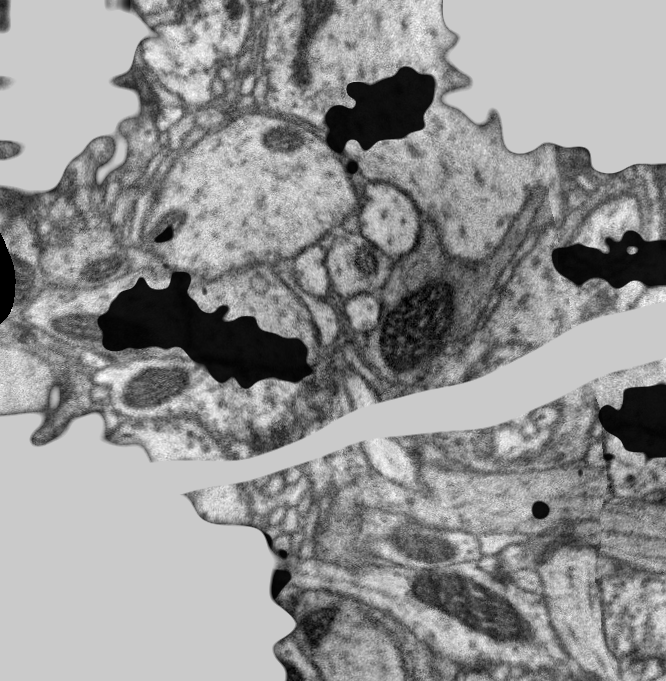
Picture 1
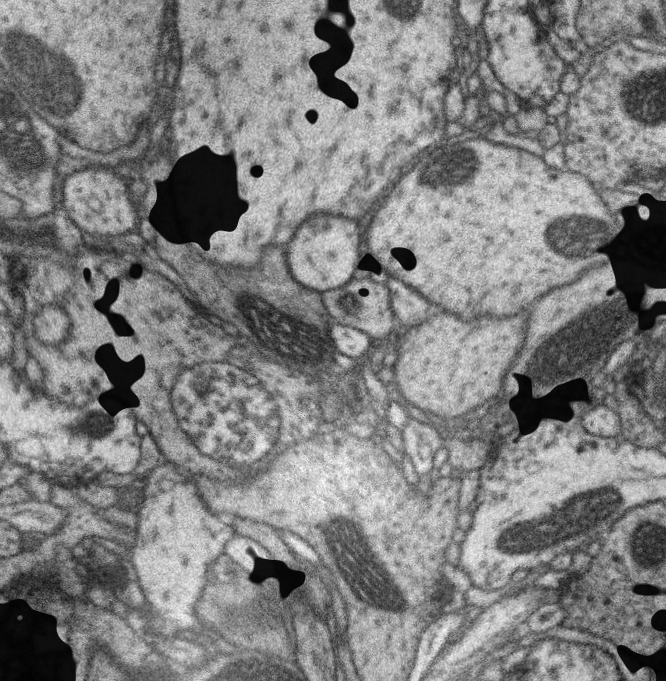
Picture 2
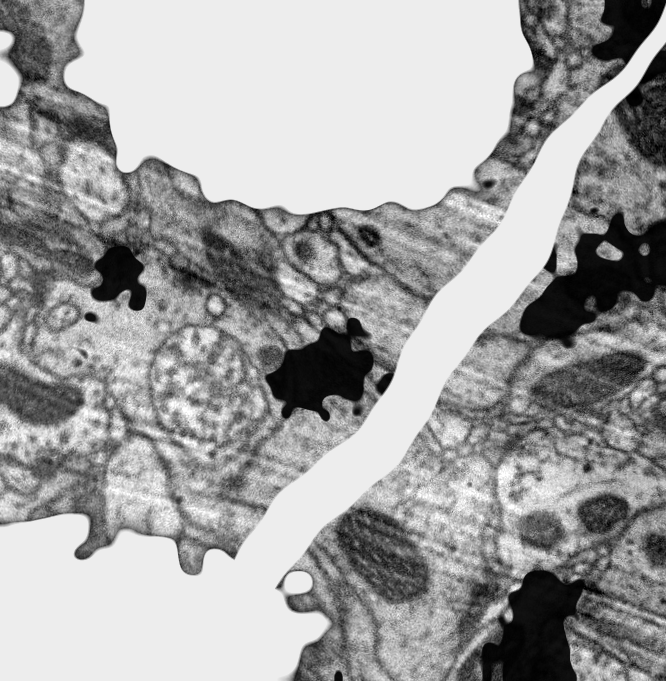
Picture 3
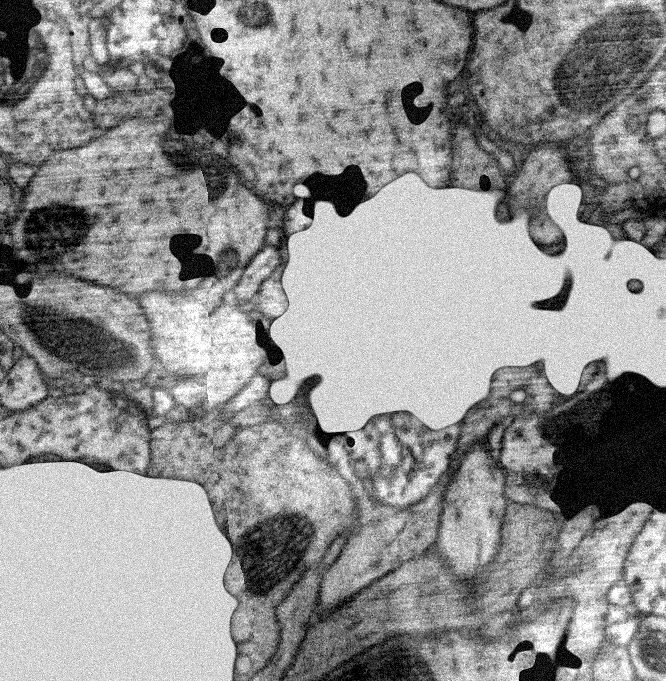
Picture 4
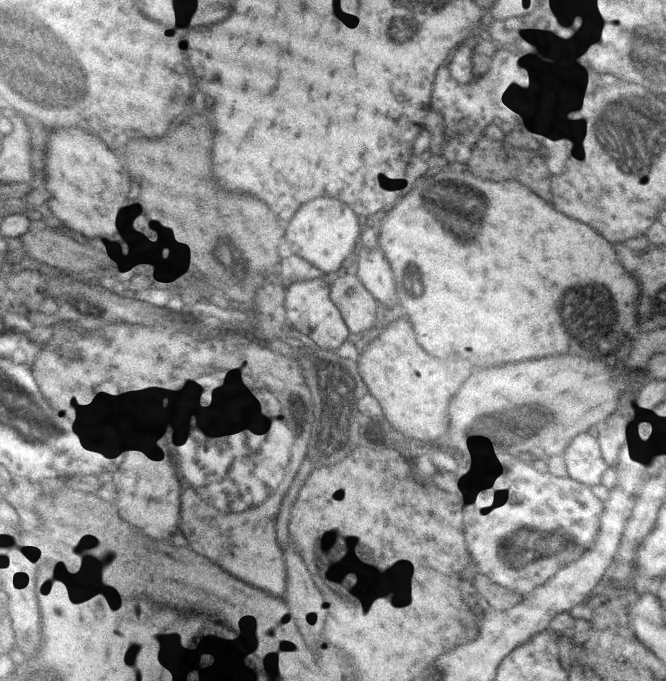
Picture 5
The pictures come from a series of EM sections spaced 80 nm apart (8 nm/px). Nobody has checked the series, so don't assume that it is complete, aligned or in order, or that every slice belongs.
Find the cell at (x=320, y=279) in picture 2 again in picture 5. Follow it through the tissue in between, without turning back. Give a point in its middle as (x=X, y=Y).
(x=323, y=232)

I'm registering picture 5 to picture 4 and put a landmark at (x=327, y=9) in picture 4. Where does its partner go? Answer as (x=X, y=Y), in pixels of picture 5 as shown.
(x=327, y=23)

